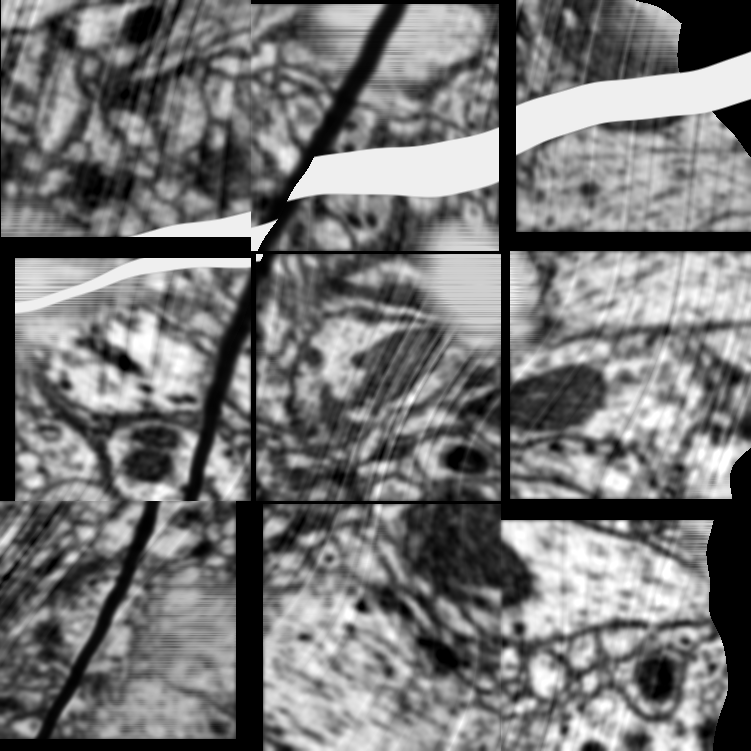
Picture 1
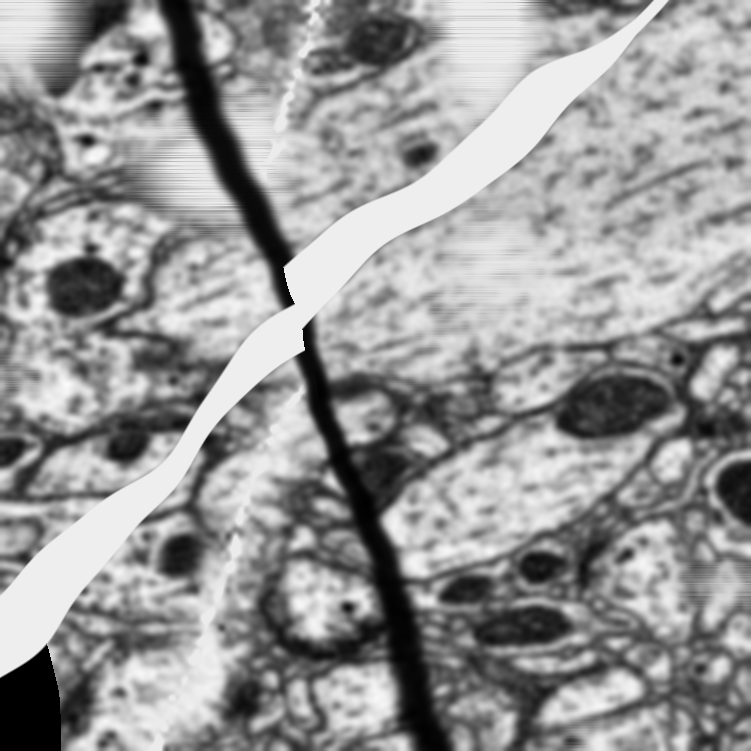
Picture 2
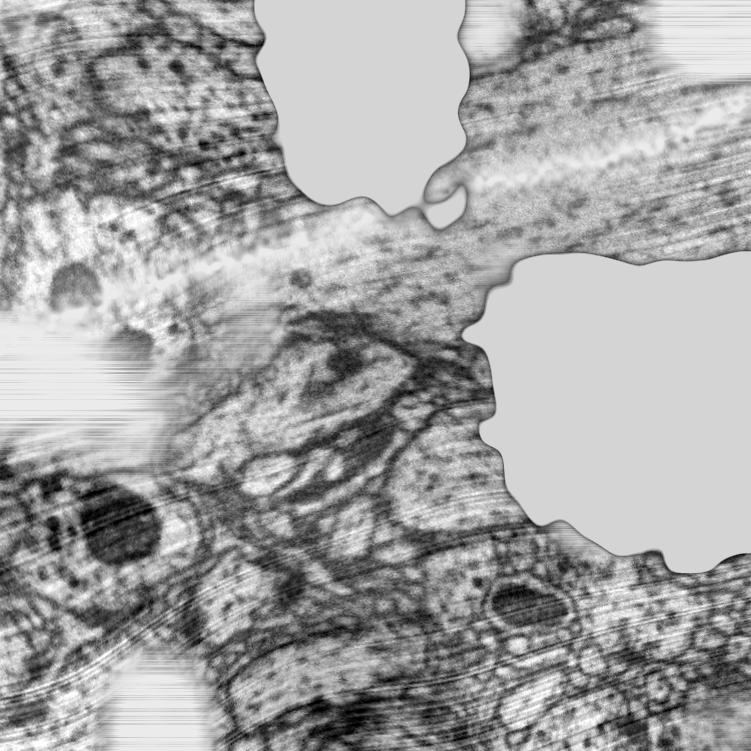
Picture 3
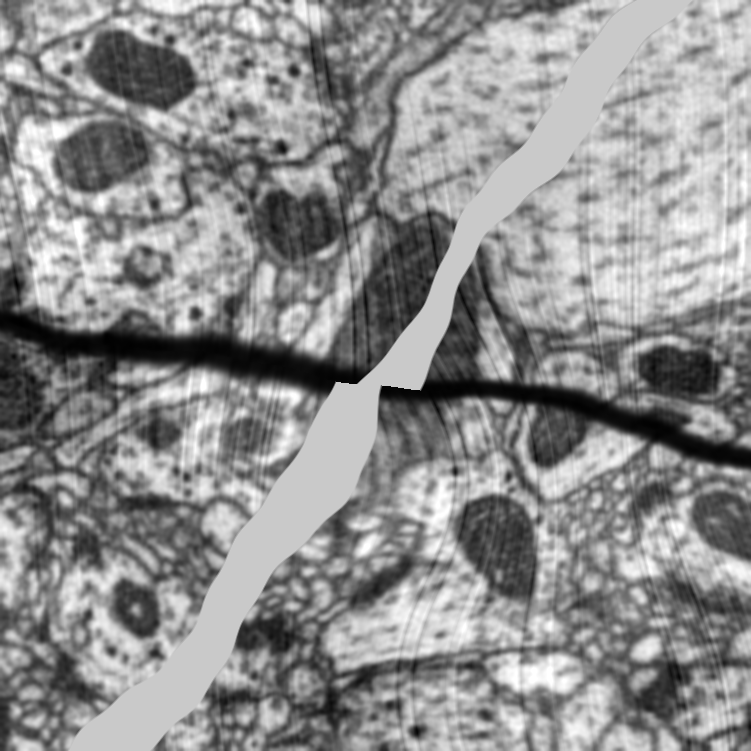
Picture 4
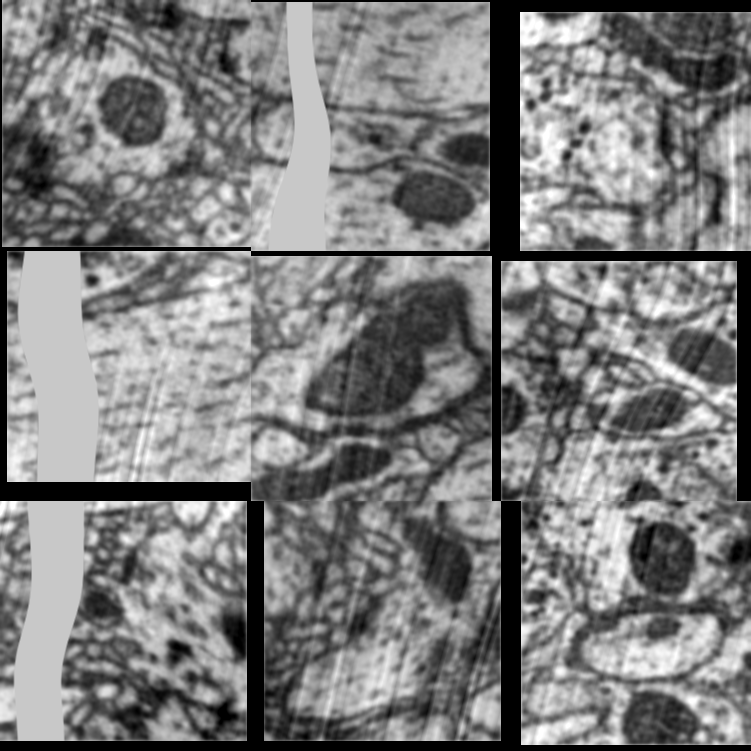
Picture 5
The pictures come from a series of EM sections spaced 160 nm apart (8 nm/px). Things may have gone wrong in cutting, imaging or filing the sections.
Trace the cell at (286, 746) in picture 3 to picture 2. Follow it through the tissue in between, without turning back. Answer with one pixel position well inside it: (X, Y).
(401, 746)

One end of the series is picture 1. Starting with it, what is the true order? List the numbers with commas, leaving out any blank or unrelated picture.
1, 4, 5, 3, 2

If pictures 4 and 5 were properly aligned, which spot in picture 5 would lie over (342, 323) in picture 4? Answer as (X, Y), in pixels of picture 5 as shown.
(349, 332)

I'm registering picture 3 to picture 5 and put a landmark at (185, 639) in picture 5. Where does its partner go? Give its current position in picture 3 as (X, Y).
(613, 616)

